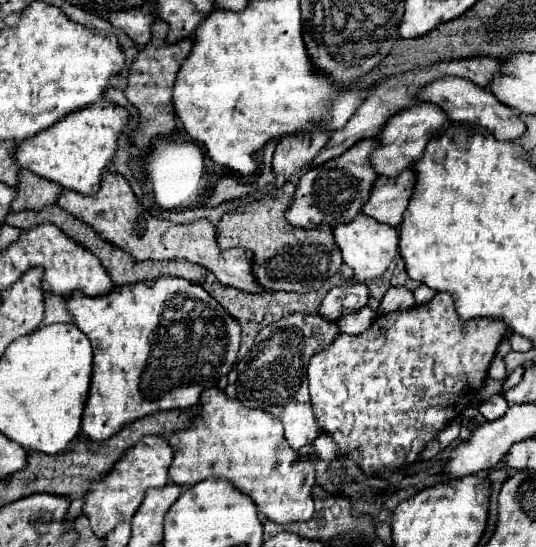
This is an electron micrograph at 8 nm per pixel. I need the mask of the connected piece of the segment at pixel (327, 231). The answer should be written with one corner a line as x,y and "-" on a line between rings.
285,182
285,186
281,188
273,188
269,190
261,200
239,206
233,212
227,212
219,224
217,224
217,242
221,248
235,248
241,246
245,250
253,252
253,278
255,282
259,282
267,292
297,292
297,294
307,294
313,290
319,290
323,286
323,282
327,282
335,272
339,272
343,260
339,254
339,248
335,246
335,238
331,232
331,226
317,226
311,230
303,230
303,228
295,228
285,220
285,210
291,204
291,198
295,194
295,184
293,182

